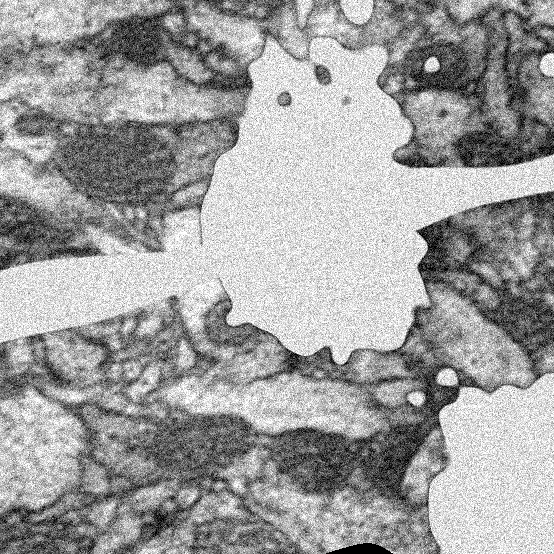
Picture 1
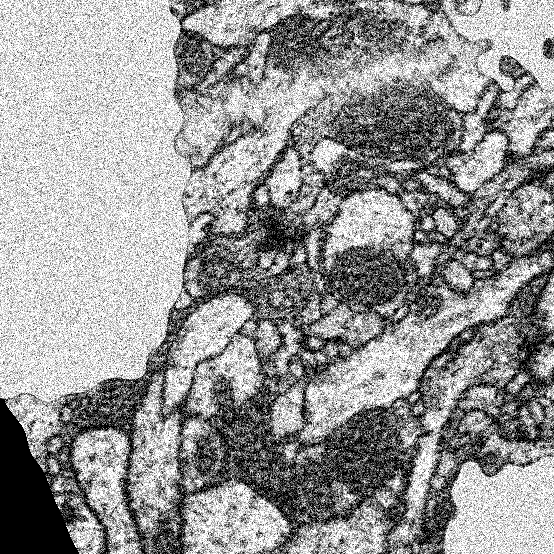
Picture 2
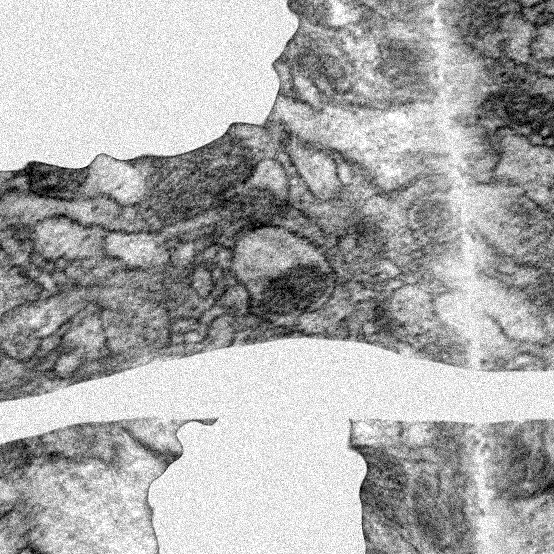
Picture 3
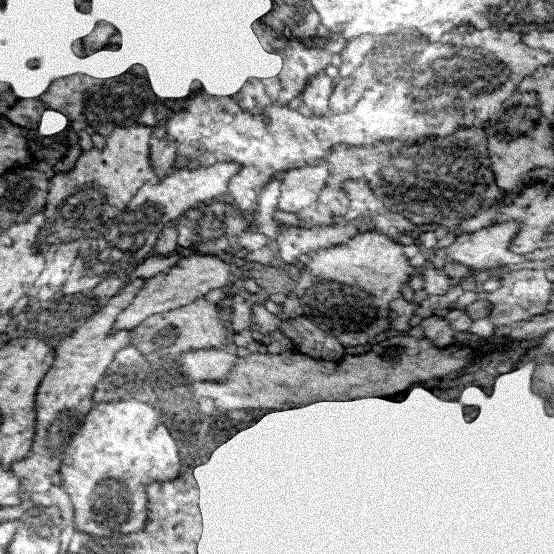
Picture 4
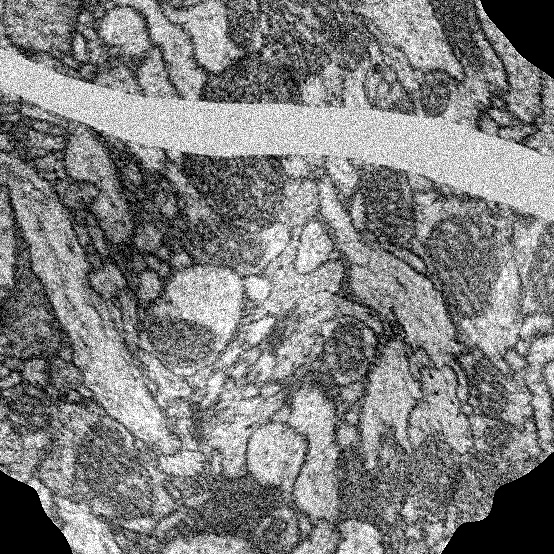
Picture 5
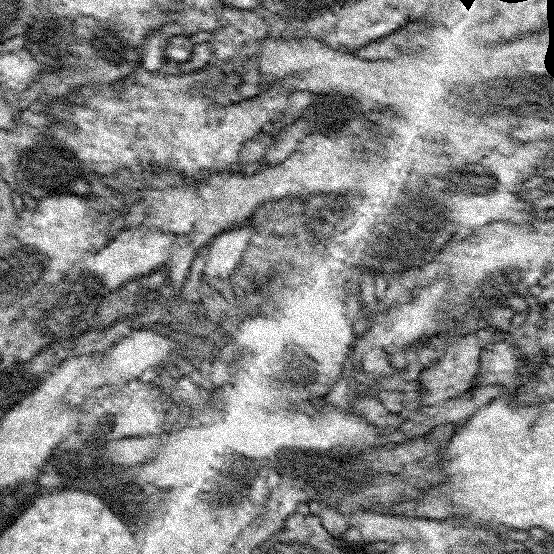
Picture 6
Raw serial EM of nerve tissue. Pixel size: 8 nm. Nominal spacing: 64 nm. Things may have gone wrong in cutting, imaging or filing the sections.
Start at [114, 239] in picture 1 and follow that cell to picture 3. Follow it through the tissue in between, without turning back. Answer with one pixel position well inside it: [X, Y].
[145, 250]

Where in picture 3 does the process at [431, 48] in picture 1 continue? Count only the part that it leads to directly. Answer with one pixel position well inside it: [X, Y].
[538, 108]

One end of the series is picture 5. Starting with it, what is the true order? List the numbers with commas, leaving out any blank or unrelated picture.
5, 3, 2, 4, 6, 1

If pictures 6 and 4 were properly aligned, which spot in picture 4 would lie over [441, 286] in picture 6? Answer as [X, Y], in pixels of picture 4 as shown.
[499, 231]

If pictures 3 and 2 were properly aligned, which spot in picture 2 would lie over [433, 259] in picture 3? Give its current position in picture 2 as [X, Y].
[234, 302]

